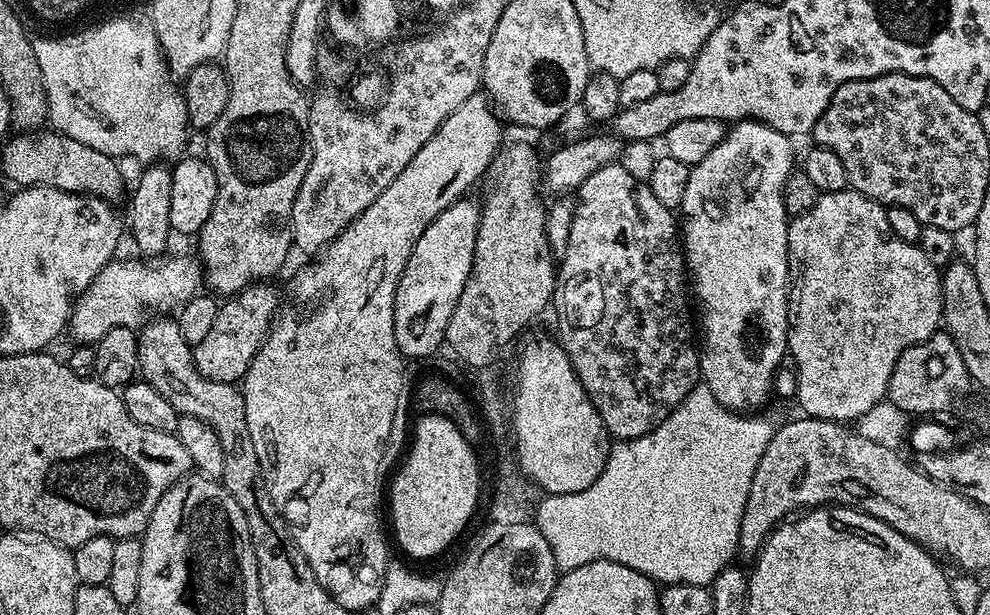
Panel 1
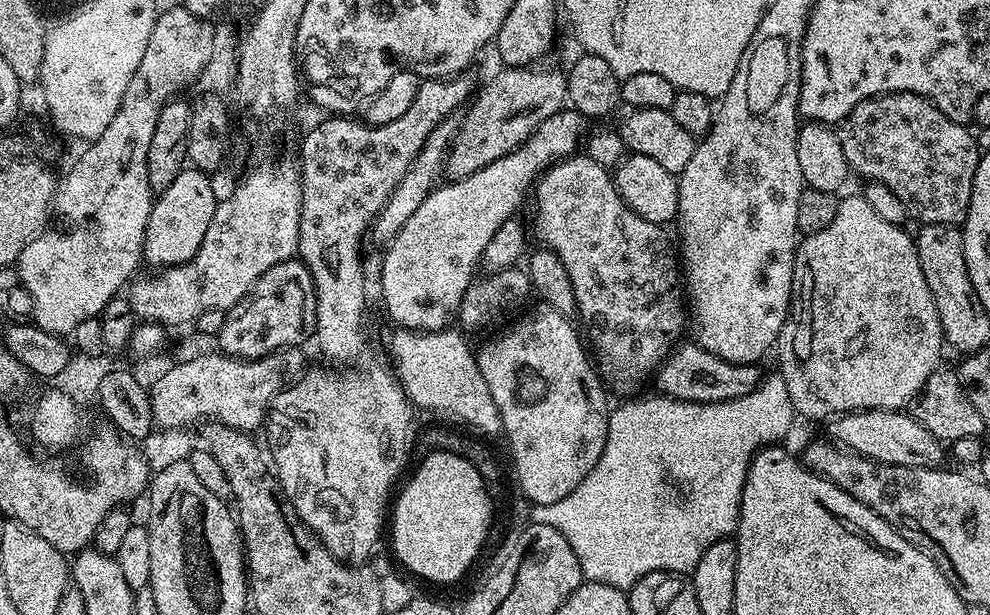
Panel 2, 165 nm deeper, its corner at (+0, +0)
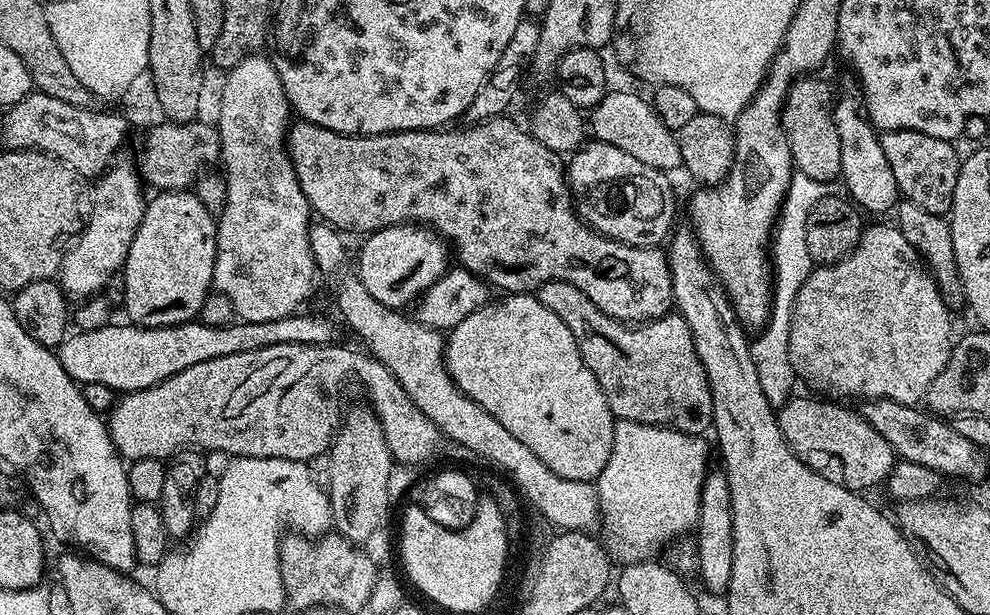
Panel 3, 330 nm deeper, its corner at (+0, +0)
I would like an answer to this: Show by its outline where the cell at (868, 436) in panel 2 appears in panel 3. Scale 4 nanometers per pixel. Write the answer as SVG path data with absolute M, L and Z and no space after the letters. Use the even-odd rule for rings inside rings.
M793 395L777 411L776 421L790 450L794 450L796 457L806 462L810 470L822 474L822 478L830 478L830 482L838 482L838 486L849 488L851 492L863 493L864 488L883 485L898 463L890 442L886 442L886 438L882 438L859 411L852 409L851 412L840 405L843 403L812 396Z

